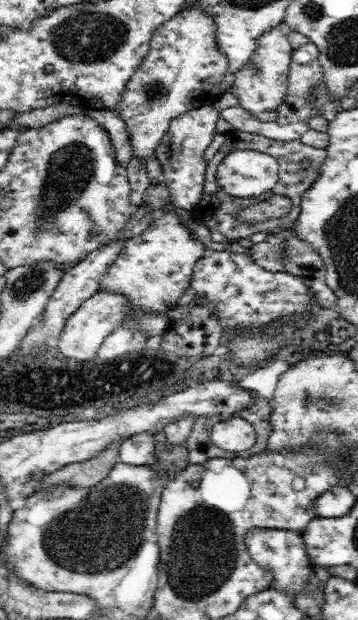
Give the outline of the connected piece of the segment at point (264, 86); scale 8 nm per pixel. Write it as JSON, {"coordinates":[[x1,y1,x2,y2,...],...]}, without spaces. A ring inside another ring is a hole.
{"coordinates":[[283,21,270,31,262,33,256,41,256,53,250,57,249,63,234,75,232,86,228,87,227,91,238,98,238,105,252,116,258,116,262,111,275,111,286,97,293,51,288,42,288,33,290,29]]}

